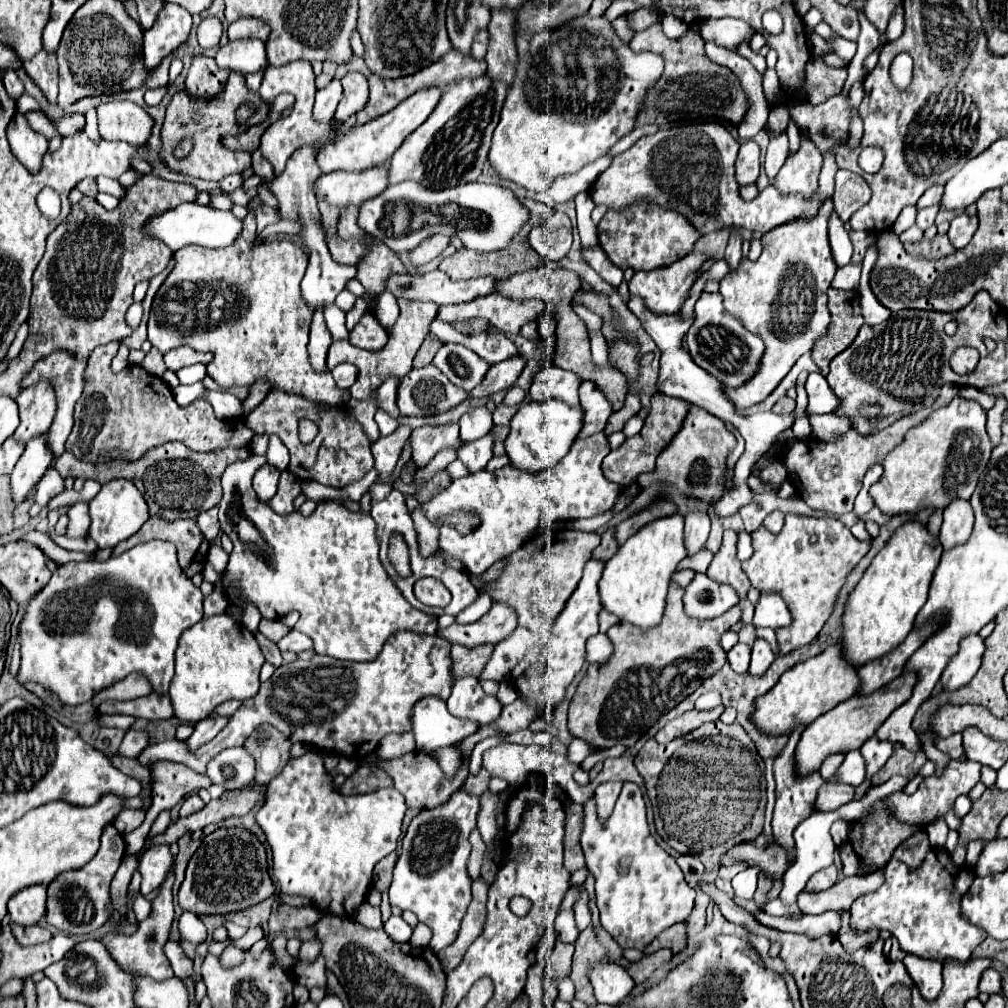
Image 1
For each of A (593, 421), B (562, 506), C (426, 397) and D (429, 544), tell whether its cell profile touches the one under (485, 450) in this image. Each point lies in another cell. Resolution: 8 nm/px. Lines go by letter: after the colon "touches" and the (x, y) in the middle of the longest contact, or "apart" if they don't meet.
A: apart
B: touches (476, 471)
C: apart
D: apart

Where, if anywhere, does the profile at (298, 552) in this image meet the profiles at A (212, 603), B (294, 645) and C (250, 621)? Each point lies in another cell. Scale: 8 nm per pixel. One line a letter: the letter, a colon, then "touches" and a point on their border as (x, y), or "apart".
A: touches (224, 594)
B: touches (307, 636)
C: touches (254, 605)

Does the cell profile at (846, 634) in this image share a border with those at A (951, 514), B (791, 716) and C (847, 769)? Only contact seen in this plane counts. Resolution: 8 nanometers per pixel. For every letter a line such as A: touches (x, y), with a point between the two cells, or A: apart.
A: touches (939, 545)
B: touches (842, 660)
C: apart

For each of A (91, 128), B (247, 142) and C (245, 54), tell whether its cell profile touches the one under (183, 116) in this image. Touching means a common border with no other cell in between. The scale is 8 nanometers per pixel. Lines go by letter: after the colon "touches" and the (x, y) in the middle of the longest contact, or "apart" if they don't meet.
A: apart
B: touches (230, 148)
C: touches (237, 72)

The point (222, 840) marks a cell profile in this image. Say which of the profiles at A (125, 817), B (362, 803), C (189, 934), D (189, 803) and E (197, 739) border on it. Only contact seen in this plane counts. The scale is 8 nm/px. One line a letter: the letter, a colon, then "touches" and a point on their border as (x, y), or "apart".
A: apart
B: touches (273, 882)
C: touches (191, 912)
D: apart
E: apart

